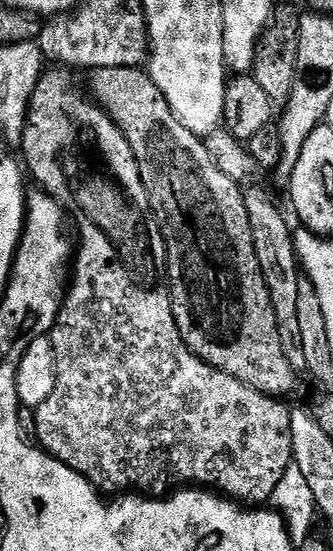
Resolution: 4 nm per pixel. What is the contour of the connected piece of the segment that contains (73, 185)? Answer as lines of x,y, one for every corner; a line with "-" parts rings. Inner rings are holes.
50,68
43,73
38,81
38,87
34,89
30,111
26,113
26,131
20,147
20,154
23,154
21,157
24,159
29,177
31,174
38,181
35,183
58,201
72,219
78,237
76,253
72,259
72,281
65,291
62,305
58,307
58,319
54,322
54,329
48,335
58,365
55,395
40,408
42,414
54,414
55,420
58,421
54,434
62,438
62,451
60,451
62,463
75,468
81,467
84,477
94,483
94,489
106,496
118,496
123,492
134,491
142,496
166,496
179,488
213,488
219,495
239,504
245,504
250,508
261,507
271,501
276,484
280,483
294,461
290,427
291,407
285,406
287,404
285,401
256,392
248,388
248,384
212,368
204,360
197,358
184,344
172,312
170,280
166,276
164,236
150,207
148,192
144,188
144,180
140,174
140,164
136,164
136,156
122,129
110,119
110,115
94,101
93,97
87,96
84,90
82,95
82,90
74,77
76,77
75,71
70,68

